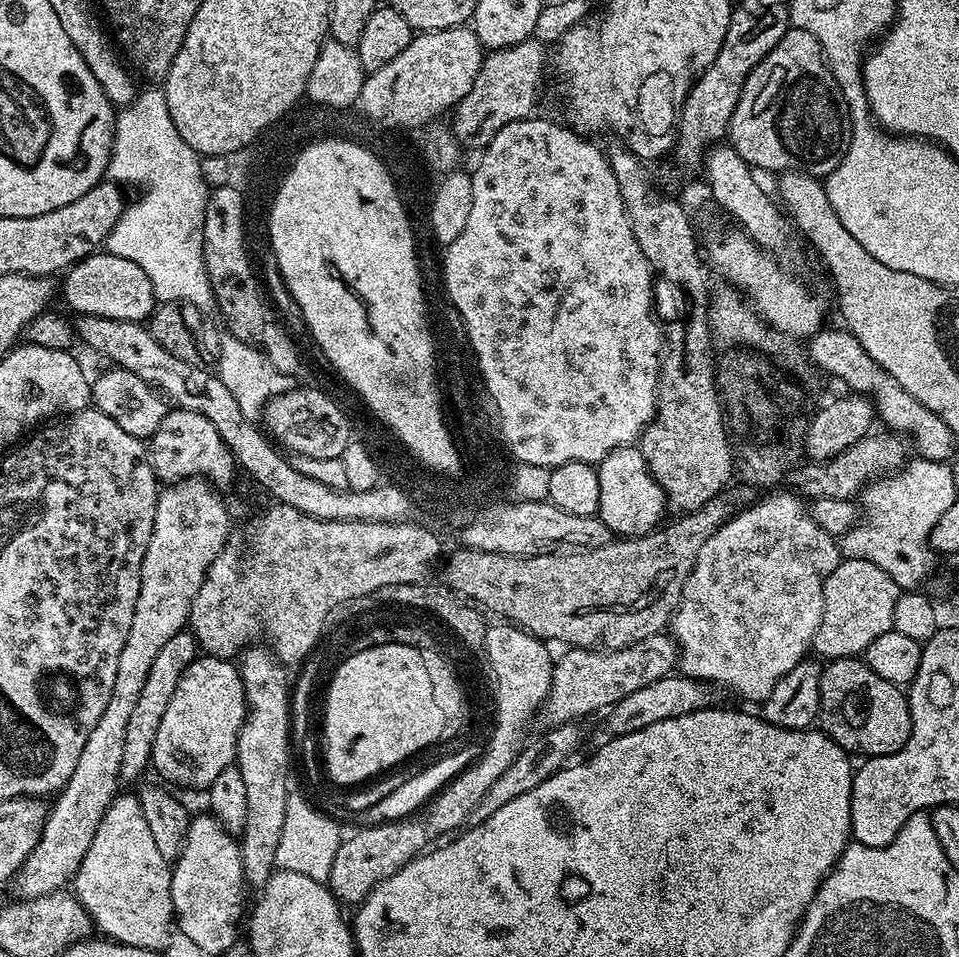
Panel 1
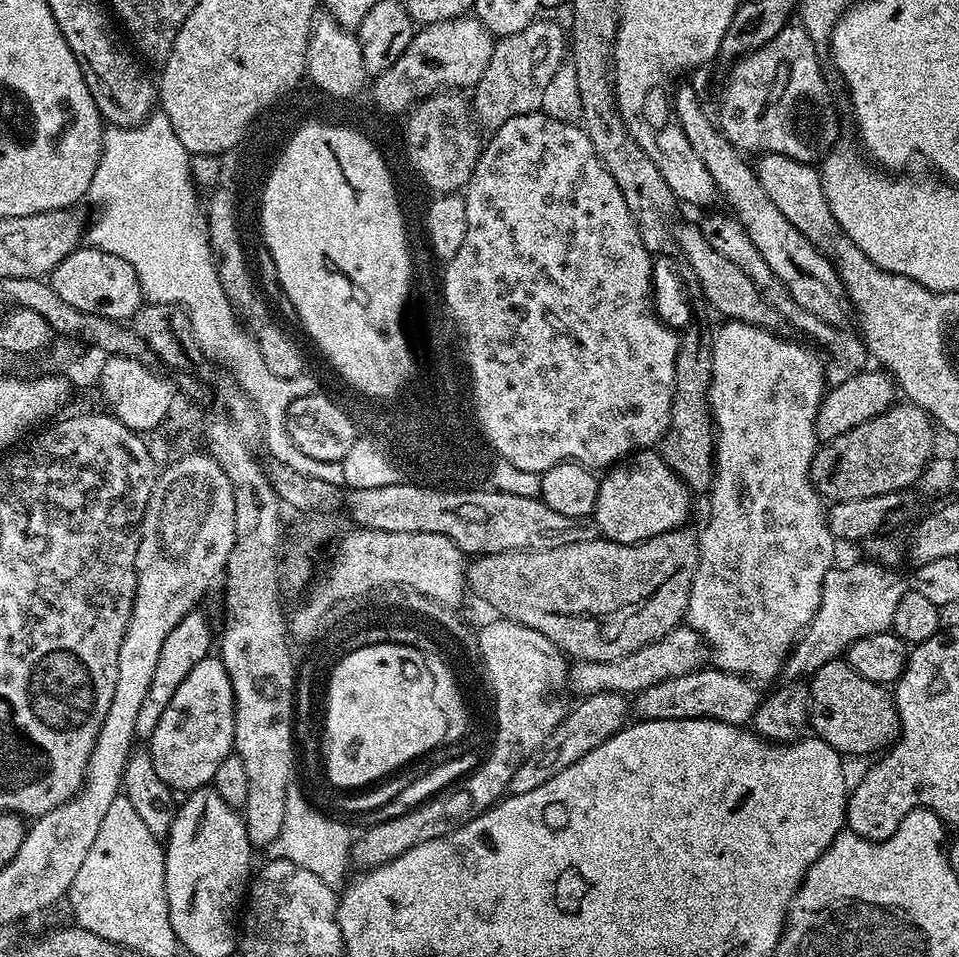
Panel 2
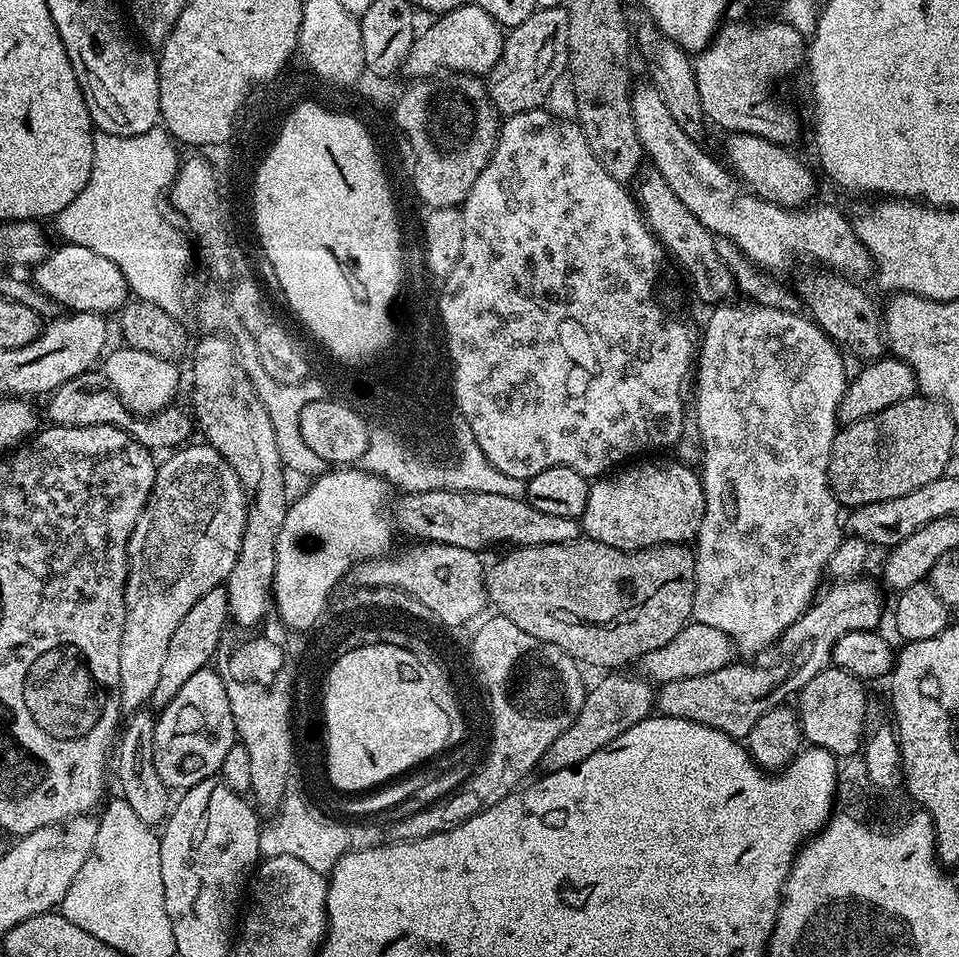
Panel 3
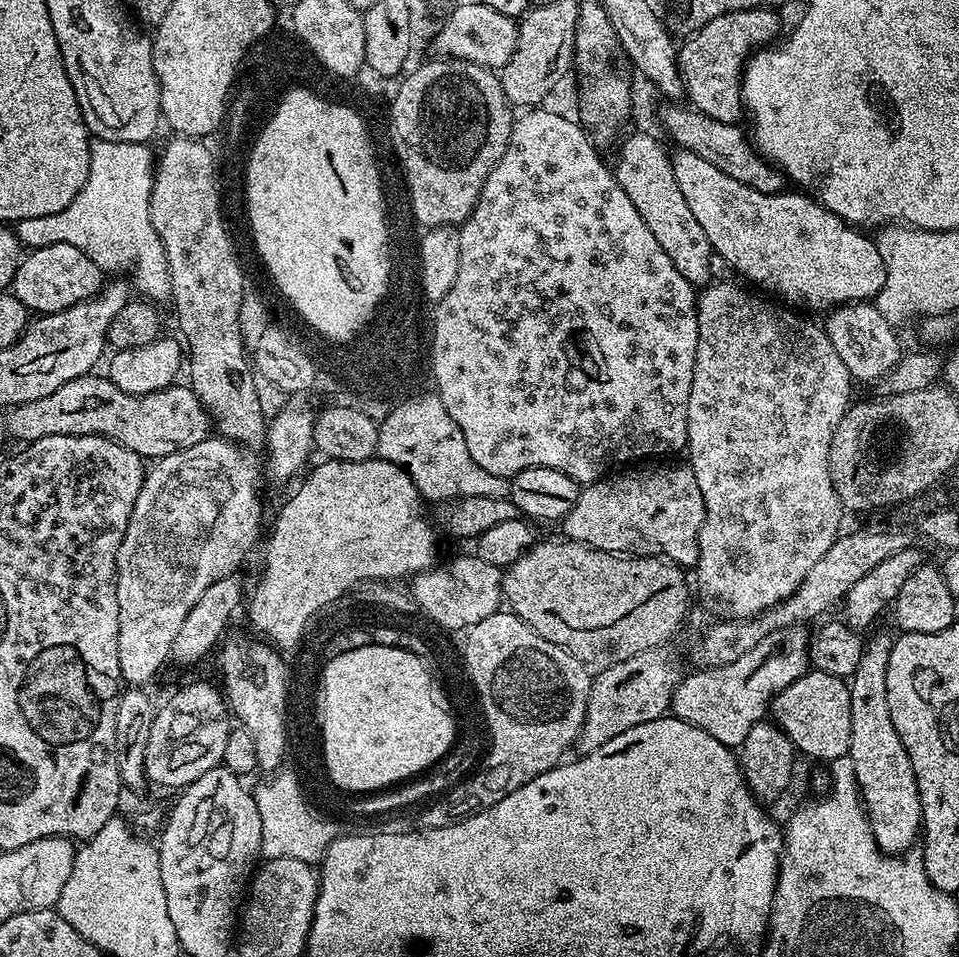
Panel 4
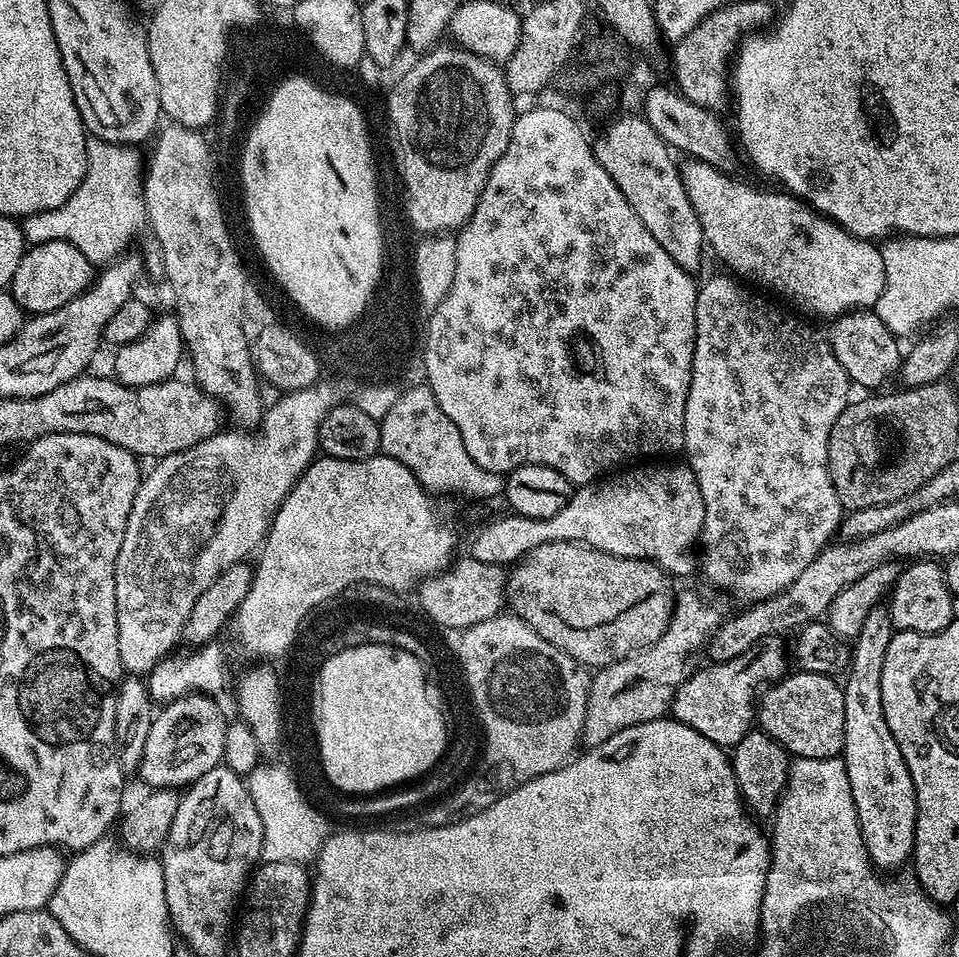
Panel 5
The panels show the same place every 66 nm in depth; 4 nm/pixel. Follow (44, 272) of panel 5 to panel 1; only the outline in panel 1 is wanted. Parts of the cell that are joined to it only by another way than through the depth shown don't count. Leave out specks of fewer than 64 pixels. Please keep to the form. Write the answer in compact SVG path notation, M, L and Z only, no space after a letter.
M97 250L80 260L63 273L64 300L80 316L118 318L144 322L151 317L158 303L154 286L146 278L146 270L130 258L118 258L118 254Z

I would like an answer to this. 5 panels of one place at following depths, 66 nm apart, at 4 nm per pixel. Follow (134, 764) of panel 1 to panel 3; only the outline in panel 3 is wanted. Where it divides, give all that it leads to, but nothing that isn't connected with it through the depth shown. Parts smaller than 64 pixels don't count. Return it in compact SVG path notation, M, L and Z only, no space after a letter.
M221 586L202 594L186 618L178 622L174 635L170 637L170 647L166 650L166 658L162 662L162 671L158 678L158 686L154 686L154 694L150 701L151 707L156 710L163 710L168 703L182 690L182 686L198 670L209 667L216 659L218 642L222 638L222 630L228 621L228 589Z

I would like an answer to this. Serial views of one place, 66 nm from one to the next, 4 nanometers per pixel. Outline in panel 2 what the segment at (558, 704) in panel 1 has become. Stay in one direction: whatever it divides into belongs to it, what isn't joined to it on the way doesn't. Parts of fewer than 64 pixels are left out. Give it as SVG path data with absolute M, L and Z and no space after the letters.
M681 626L670 630L670 634L666 634L662 638L658 638L654 642L650 642L646 646L642 646L638 650L634 650L634 654L626 654L617 660L610 662L576 662L569 667L568 670L568 687L573 693L577 692L577 697L593 696L599 692L622 692L625 694L635 694L646 690L650 686L655 686L658 682L666 682L666 678L678 678L682 674L690 674L697 672L699 668L705 667L709 663L710 652L704 643L704 637L699 636L694 629Z

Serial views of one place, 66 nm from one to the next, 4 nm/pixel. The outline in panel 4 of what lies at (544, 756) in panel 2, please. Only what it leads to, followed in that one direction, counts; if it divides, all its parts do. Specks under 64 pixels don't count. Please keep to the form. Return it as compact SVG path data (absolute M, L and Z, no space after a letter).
M668 650L643 652L599 669L590 686L584 725L576 738L575 751L593 752L598 746L606 746L610 738L618 738L618 734L626 734L626 730L642 726L642 722L654 722L665 715L671 709L672 695L681 678L680 664Z

